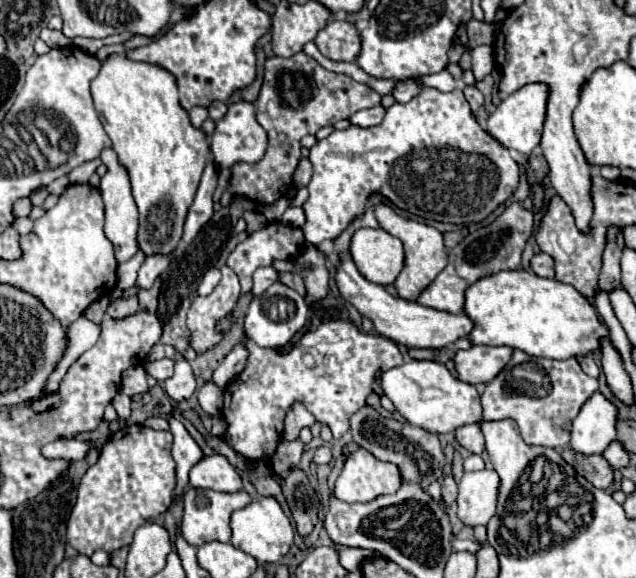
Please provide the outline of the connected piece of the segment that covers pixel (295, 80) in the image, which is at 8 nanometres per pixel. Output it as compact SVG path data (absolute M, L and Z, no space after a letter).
M297 53L289 59L269 57L265 61L265 81L255 101L257 121L267 131L269 143L261 161L257 163L235 163L231 167L231 181L227 193L223 193L221 203L229 201L229 195L245 195L255 203L271 205L293 187L293 173L301 161L299 139L311 133L317 133L321 127L347 119L359 109L375 107L381 103L381 97L355 83L347 75L339 75L323 69L315 59Z

